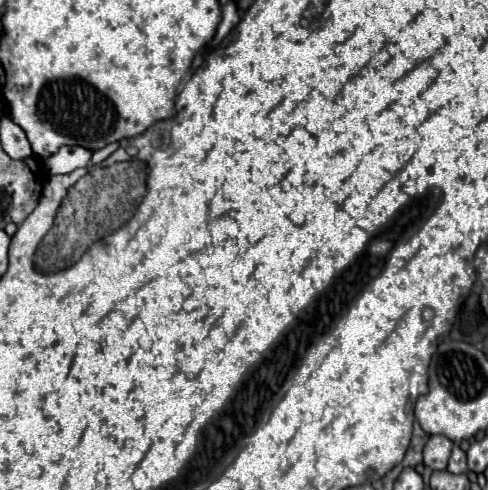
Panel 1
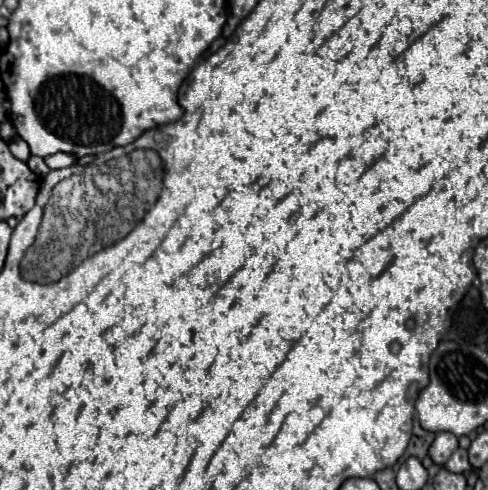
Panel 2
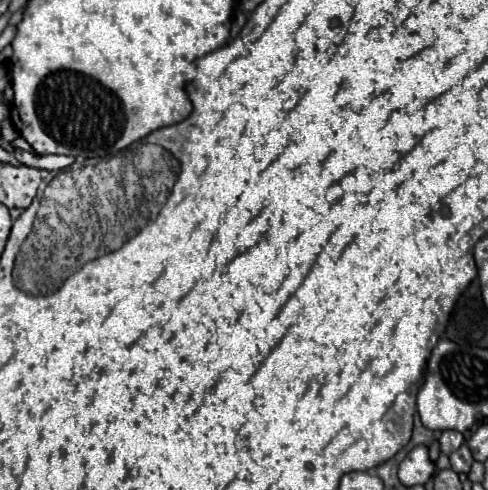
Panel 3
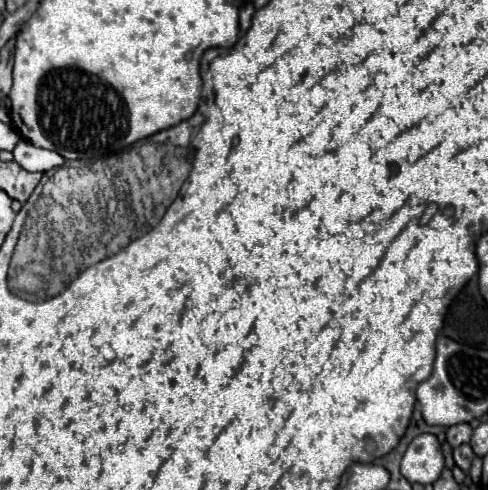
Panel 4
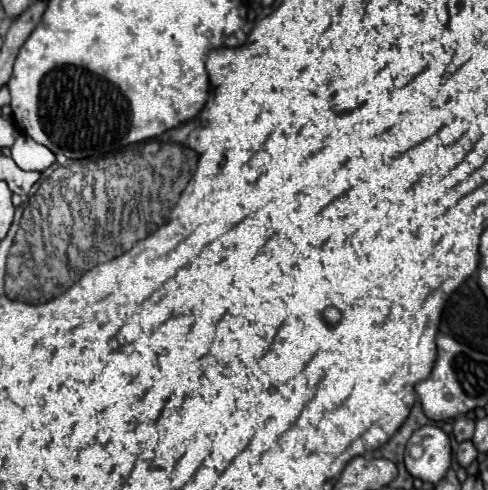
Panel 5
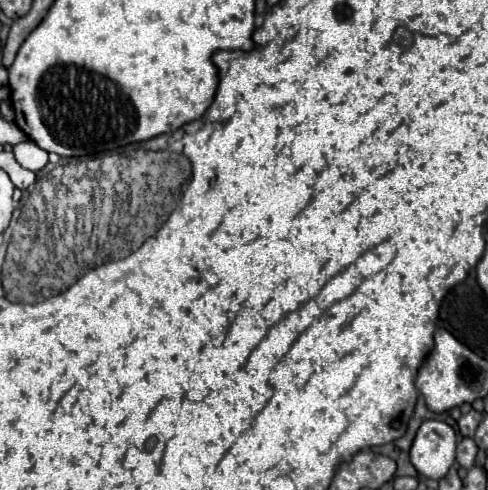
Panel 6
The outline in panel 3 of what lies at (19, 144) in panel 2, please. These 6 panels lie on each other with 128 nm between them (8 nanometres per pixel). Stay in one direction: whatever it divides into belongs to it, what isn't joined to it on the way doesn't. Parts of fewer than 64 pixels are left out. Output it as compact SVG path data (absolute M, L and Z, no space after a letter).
M14 150L14 156L24 166L30 166L30 168L36 168L36 170L48 170L48 172L52 172L52 170L64 170L64 168L68 168L76 160L72 156L32 154L32 152L26 152L26 150Z

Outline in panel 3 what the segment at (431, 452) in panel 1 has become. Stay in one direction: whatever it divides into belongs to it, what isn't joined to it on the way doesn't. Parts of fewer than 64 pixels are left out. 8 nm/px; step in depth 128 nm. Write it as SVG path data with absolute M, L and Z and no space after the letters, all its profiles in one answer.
M444 430L440 436L440 450L442 454L452 454L454 450L458 450L464 444L464 434L456 432L456 430Z

